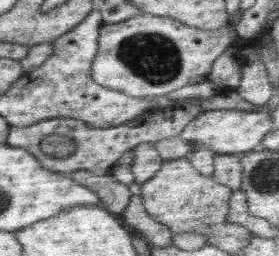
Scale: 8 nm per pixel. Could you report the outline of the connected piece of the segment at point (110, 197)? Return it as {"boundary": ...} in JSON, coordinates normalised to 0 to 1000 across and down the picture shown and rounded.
{"boundary":[[[280,664],[251,688],[272,715],[351,758],[362,809],[401,836],[441,828],[477,762],[459,727],[423,711],[401,676],[355,688],[323,668]]]}

